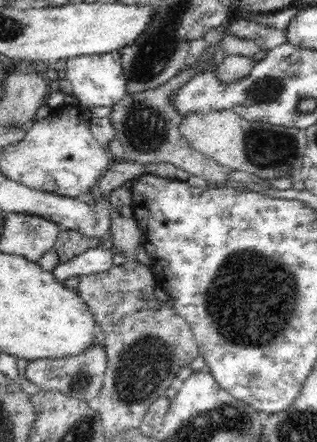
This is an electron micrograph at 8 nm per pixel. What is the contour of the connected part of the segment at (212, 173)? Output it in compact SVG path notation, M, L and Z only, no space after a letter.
M197 65L184 67L164 86L158 89L148 89L140 93L129 93L119 103L112 107L109 118L115 131L115 137L124 148L124 161L142 164L170 163L177 169L182 169L190 176L198 176L211 183L228 181L230 170L216 162L213 157L204 155L192 149L192 146L180 133L181 113L173 108L170 98L180 90L180 85L194 78L199 71Z

